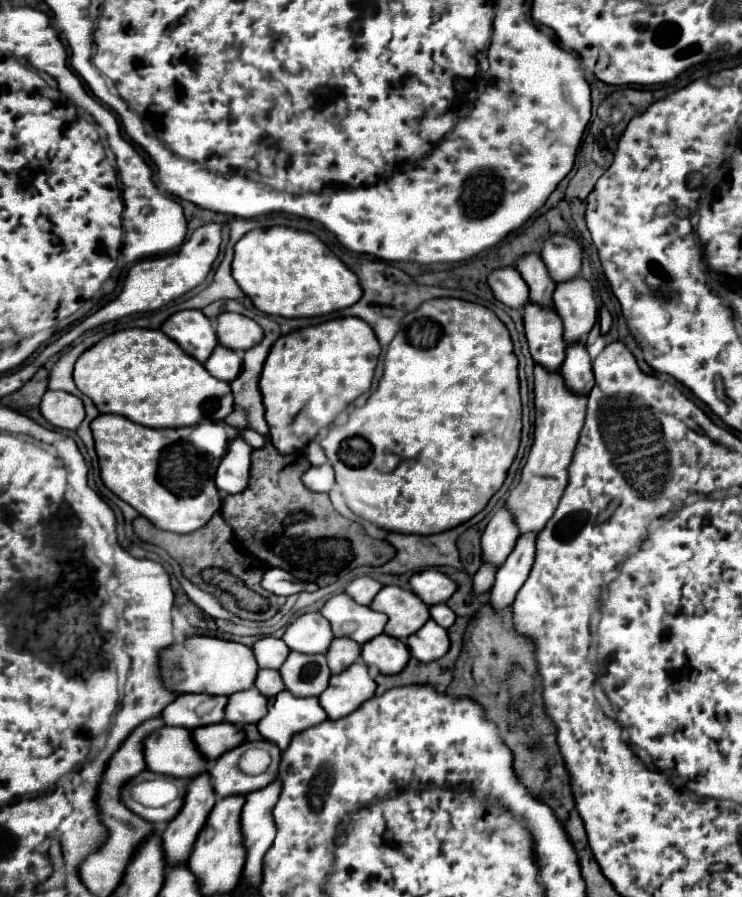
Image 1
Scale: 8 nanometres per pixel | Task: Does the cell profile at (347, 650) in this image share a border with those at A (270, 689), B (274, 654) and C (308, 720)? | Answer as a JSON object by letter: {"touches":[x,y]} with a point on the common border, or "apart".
{"A":"apart","B":"apart","C":"apart"}

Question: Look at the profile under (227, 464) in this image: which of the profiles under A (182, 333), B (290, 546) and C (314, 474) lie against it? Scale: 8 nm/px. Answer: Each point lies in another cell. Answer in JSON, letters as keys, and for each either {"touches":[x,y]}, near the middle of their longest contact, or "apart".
{"A":"apart","B":{"touches":[248,478]},"C":"apart"}

